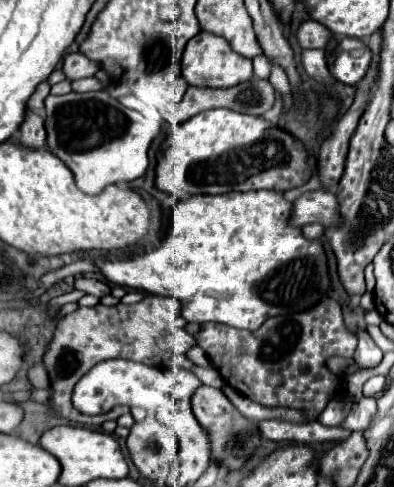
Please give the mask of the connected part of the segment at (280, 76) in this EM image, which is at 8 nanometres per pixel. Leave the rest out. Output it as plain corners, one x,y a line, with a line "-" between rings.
268,58
268,64
270,64
270,82
272,82
272,86
274,86
276,90
280,90
282,96
290,94
290,92
288,92
288,90
290,90
290,82
288,82
286,72
284,72
278,64
274,64
270,58

